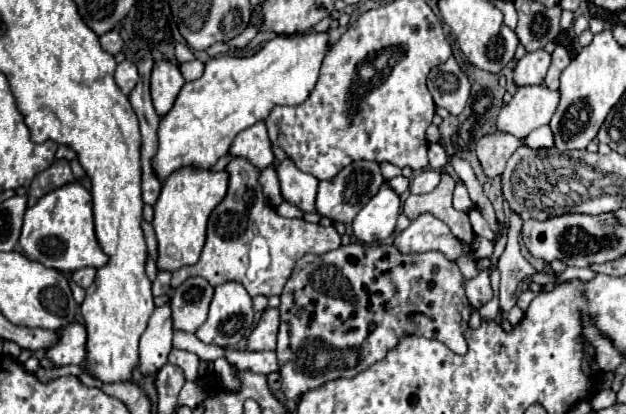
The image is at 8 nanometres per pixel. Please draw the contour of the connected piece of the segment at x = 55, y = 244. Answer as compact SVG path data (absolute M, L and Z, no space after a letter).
M72 182L44 194L34 206L26 208L24 226L20 234L20 252L28 260L38 260L48 268L56 268L66 274L86 266L92 268L104 266L108 258L100 250L94 234L90 192L82 184Z

